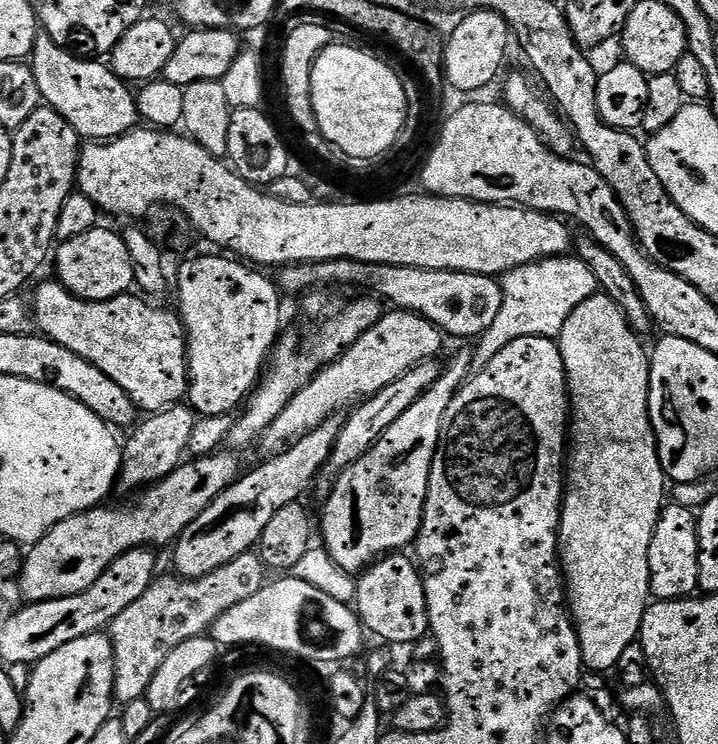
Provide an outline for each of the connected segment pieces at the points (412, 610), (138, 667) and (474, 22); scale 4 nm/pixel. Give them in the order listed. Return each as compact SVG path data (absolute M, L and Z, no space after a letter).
M401 553L381 557L357 579L354 607L365 629L390 646L412 646L418 638L429 635L429 612L426 606L423 575Z
M255 551L242 554L226 566L218 566L214 574L206 574L197 580L187 580L175 574L157 575L150 590L146 590L146 594L142 594L142 598L135 600L127 610L122 610L110 625L116 675L112 691L115 703L123 706L144 699L150 678L154 678L158 666L162 666L162 658L166 658L178 642L205 635L212 623L226 614L226 610L258 594L264 583L266 569Z
M472 10L452 33L447 33L444 46L444 78L460 92L476 92L496 80L500 67L504 64L504 55L510 44L508 21L497 12Z

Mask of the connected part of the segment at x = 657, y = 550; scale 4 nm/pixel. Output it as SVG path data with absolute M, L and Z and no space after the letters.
M675 502L660 512L650 538L650 593L656 600L682 600L691 597L700 587L698 582L697 513Z

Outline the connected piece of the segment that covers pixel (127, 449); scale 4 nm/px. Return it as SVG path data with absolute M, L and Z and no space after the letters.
M187 403L173 404L171 408L163 408L141 419L131 429L132 437L122 444L122 459L118 475L118 488L124 492L139 493L141 490L157 484L166 478L175 468L185 463L189 455L190 438L194 434L194 426L198 417Z

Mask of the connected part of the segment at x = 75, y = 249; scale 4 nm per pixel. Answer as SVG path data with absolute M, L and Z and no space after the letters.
M98 226L79 238L63 241L60 249L57 247L54 252L55 279L67 292L72 292L82 300L112 300L115 296L125 295L134 284L130 250L126 250L123 235L104 227Z

